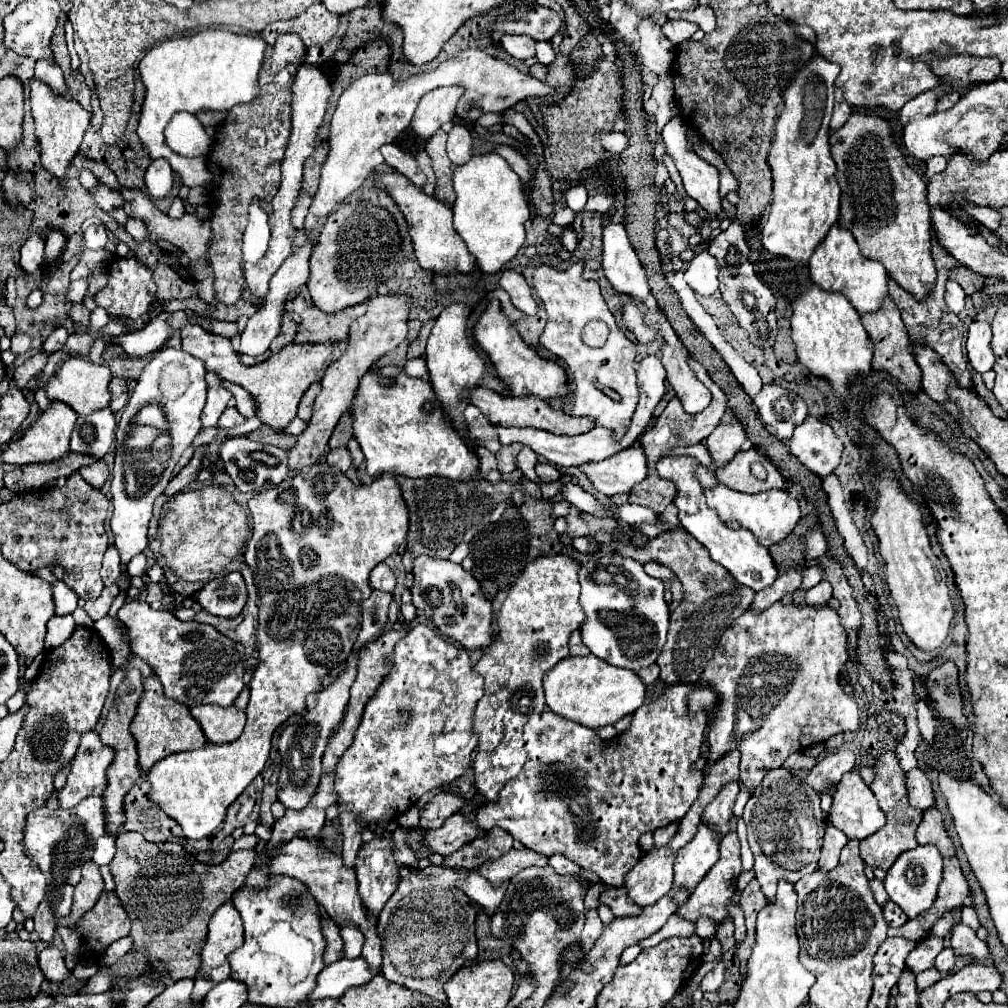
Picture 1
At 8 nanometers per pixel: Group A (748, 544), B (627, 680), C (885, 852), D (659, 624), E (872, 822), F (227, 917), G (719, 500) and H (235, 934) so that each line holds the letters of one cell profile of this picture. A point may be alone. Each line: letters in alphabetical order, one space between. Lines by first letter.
A
B
C
D
E
F H
G

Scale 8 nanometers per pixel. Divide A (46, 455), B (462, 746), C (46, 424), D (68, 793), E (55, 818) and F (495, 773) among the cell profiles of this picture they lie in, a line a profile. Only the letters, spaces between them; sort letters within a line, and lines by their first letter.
A C
B
D
E
F

